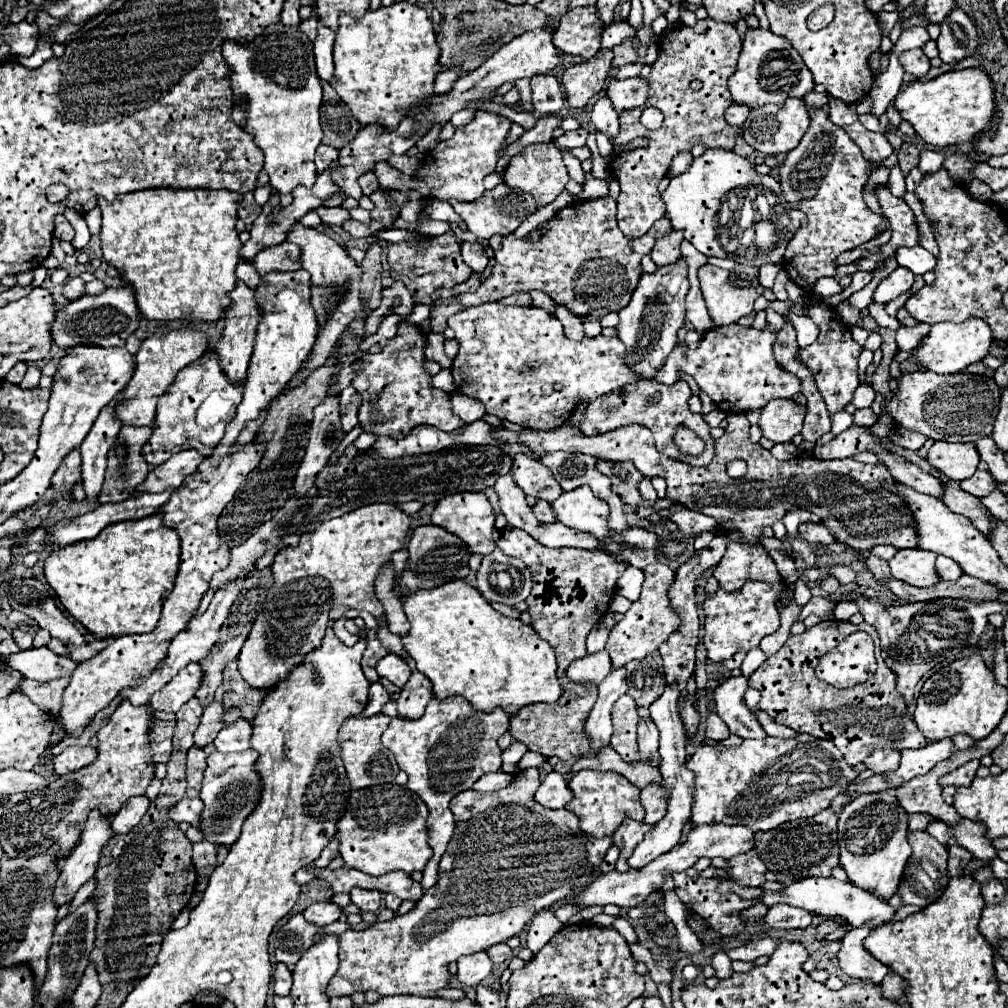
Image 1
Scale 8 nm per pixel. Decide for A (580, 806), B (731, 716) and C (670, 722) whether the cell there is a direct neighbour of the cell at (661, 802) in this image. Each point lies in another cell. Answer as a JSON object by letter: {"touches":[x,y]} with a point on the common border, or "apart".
{"A":{"touches":[641,804]},"B":"apart","C":{"touches":[668,801]}}

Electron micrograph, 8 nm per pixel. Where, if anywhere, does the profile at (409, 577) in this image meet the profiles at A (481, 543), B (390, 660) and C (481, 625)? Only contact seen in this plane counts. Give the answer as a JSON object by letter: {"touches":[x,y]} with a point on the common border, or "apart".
{"A":{"touches":[453,533]},"B":"apart","C":{"touches":[436,586]}}

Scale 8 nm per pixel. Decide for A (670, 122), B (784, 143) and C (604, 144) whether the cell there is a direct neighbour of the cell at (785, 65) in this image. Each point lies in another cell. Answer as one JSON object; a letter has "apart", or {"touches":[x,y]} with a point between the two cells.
{"A":{"touches":[733,72]},"B":{"touches":[776,103]},"C":"apart"}

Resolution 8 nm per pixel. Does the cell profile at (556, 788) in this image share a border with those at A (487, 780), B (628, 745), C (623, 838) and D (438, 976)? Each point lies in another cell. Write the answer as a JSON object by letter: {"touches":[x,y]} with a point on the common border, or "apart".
{"A":"apart","B":"apart","C":"apart","D":{"touches":[544,805]}}

